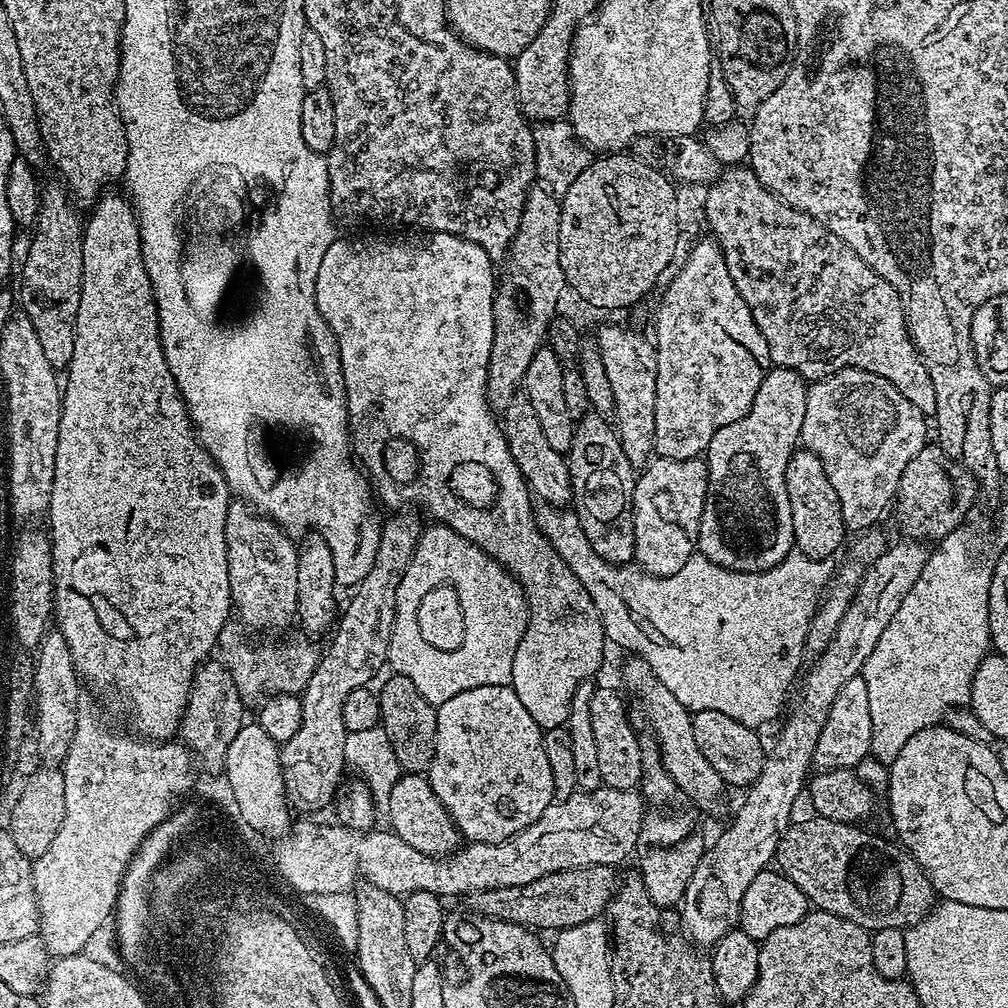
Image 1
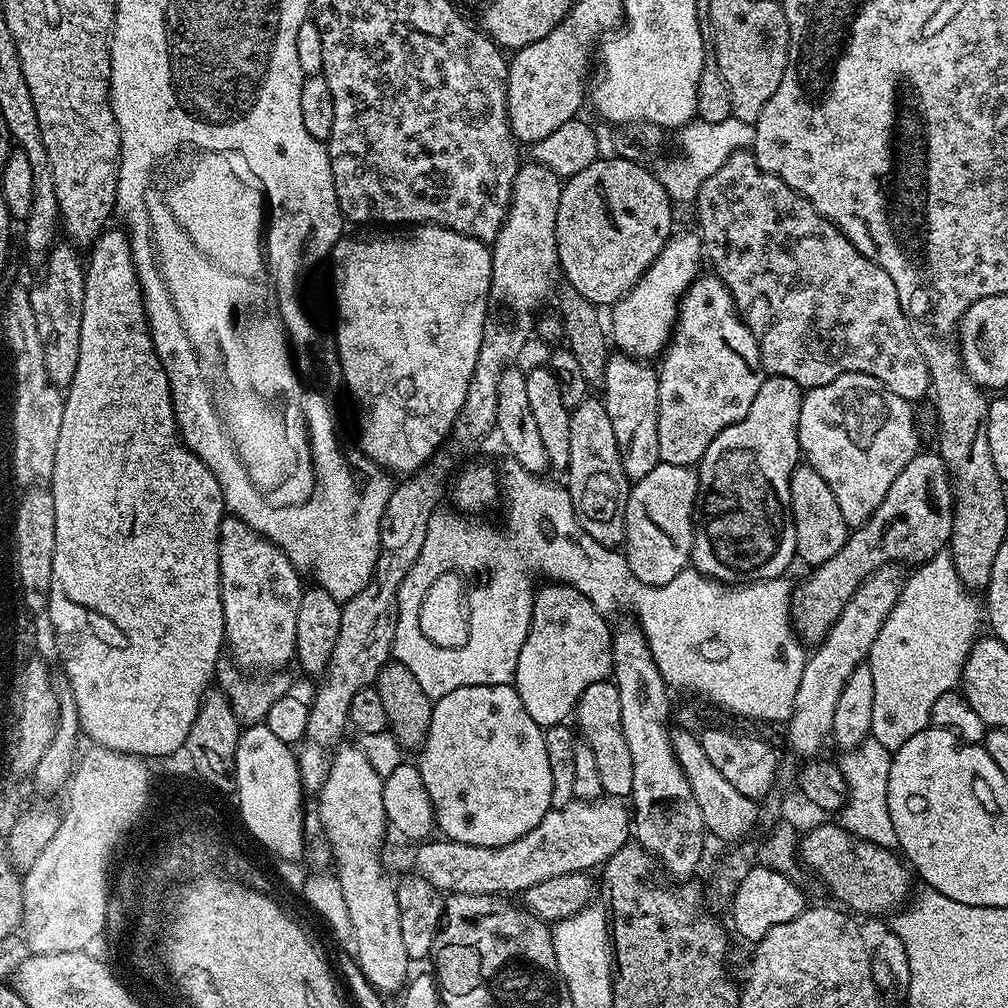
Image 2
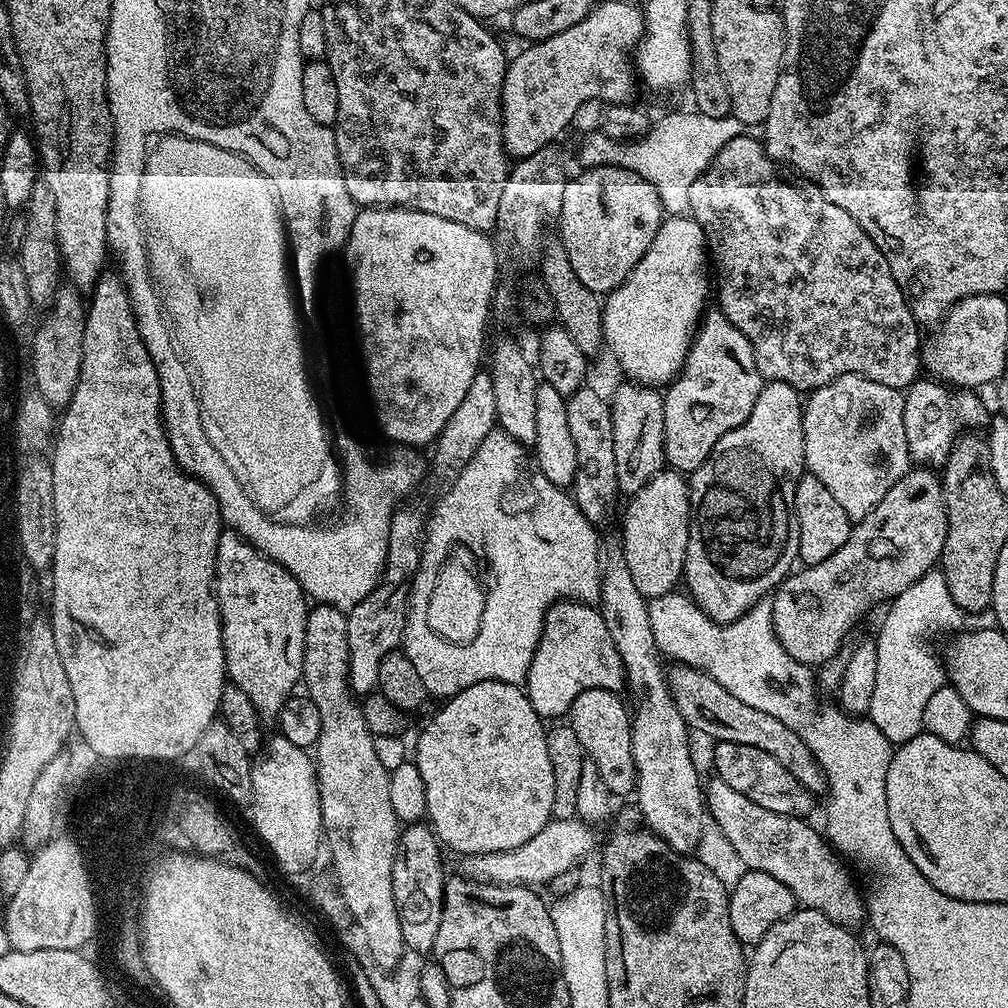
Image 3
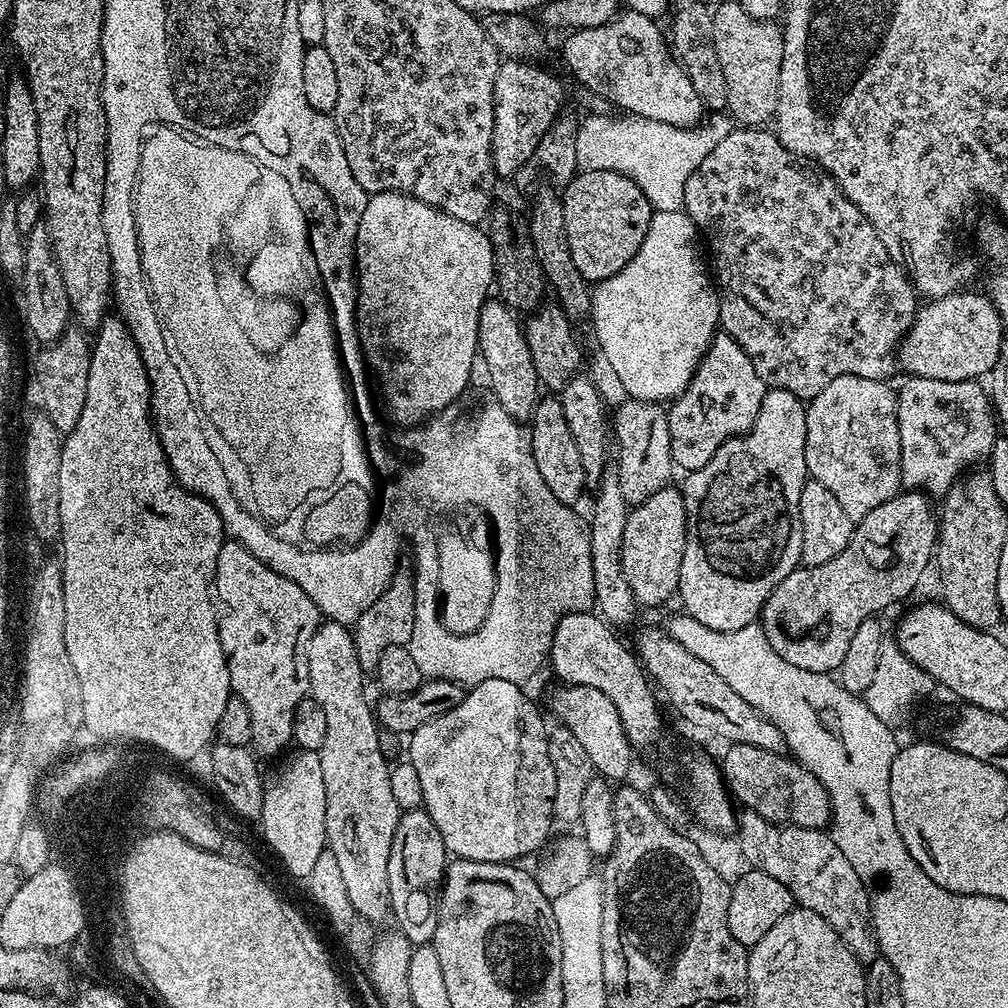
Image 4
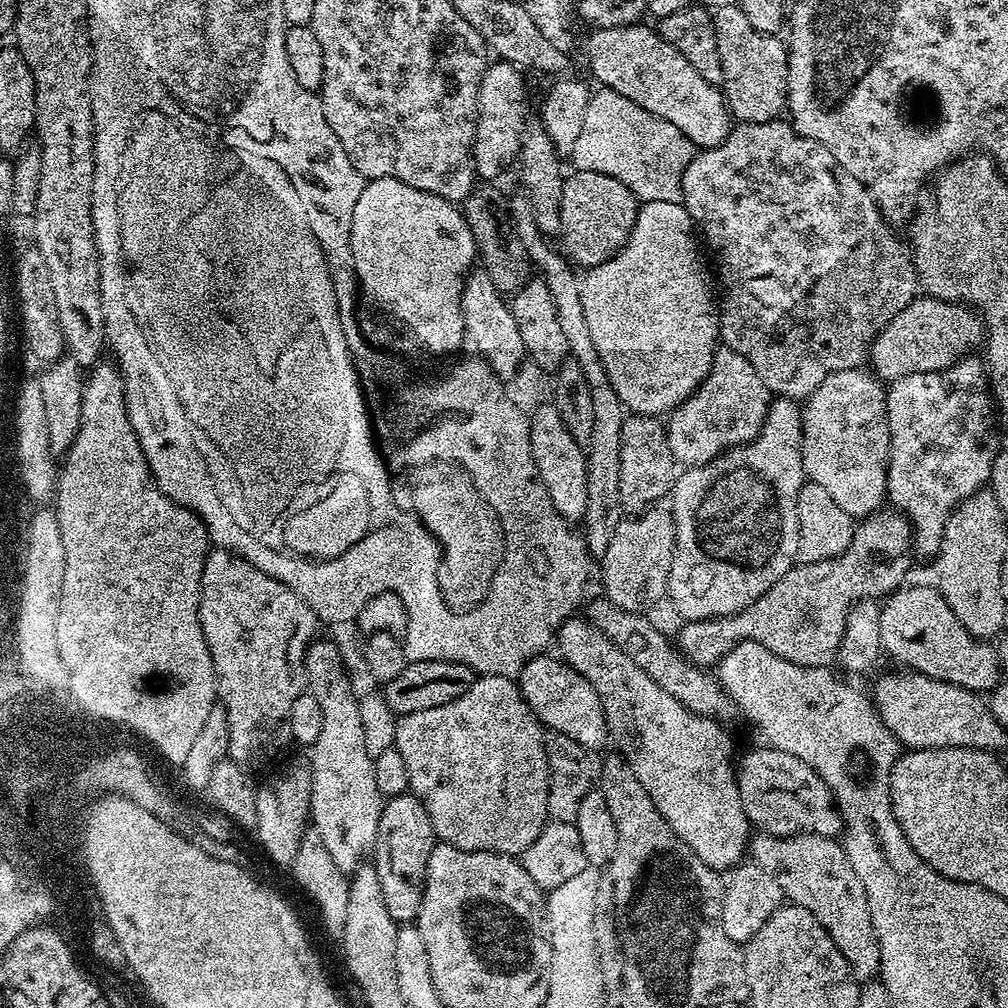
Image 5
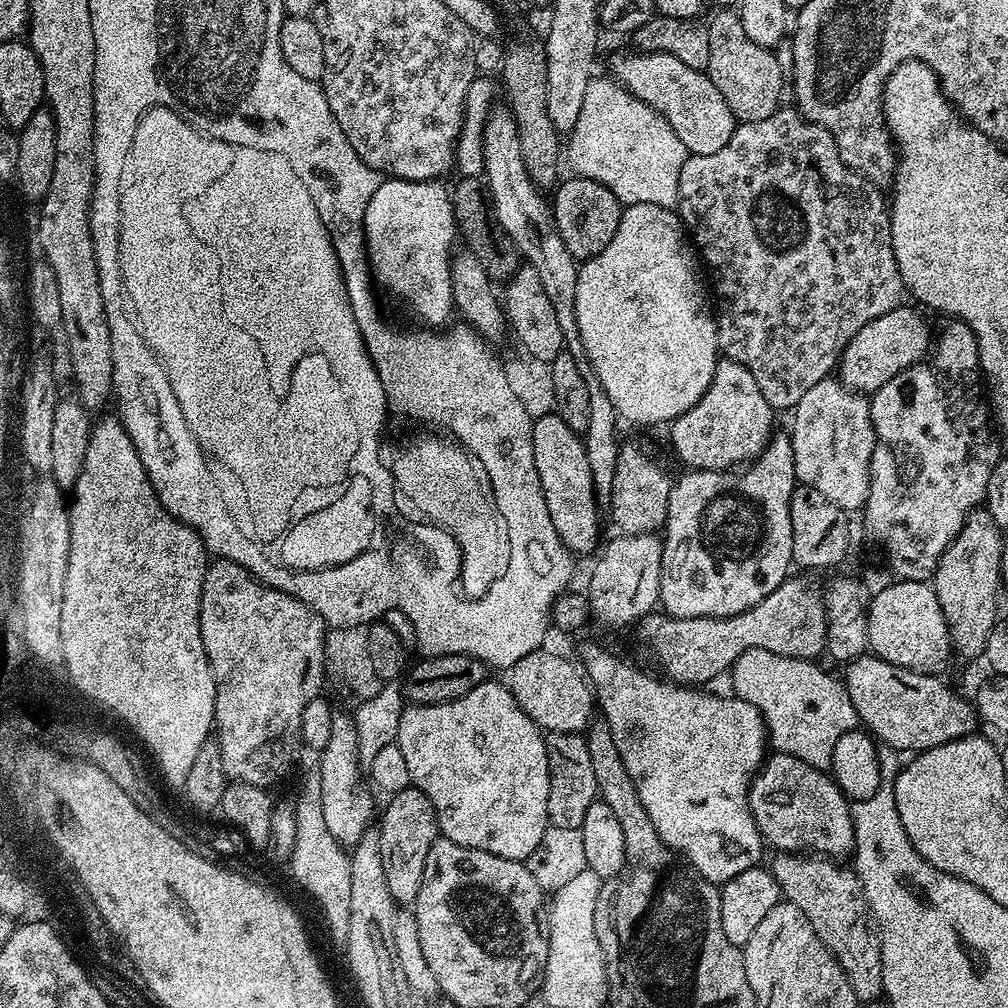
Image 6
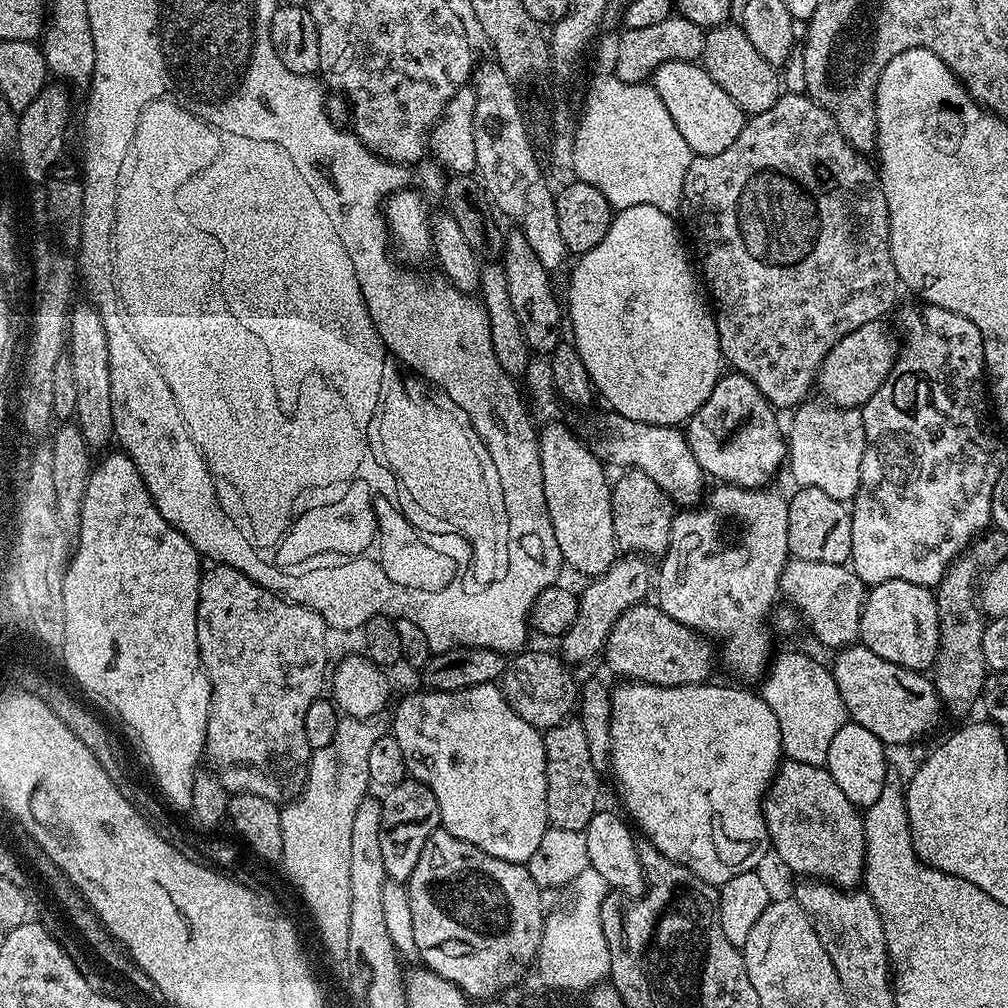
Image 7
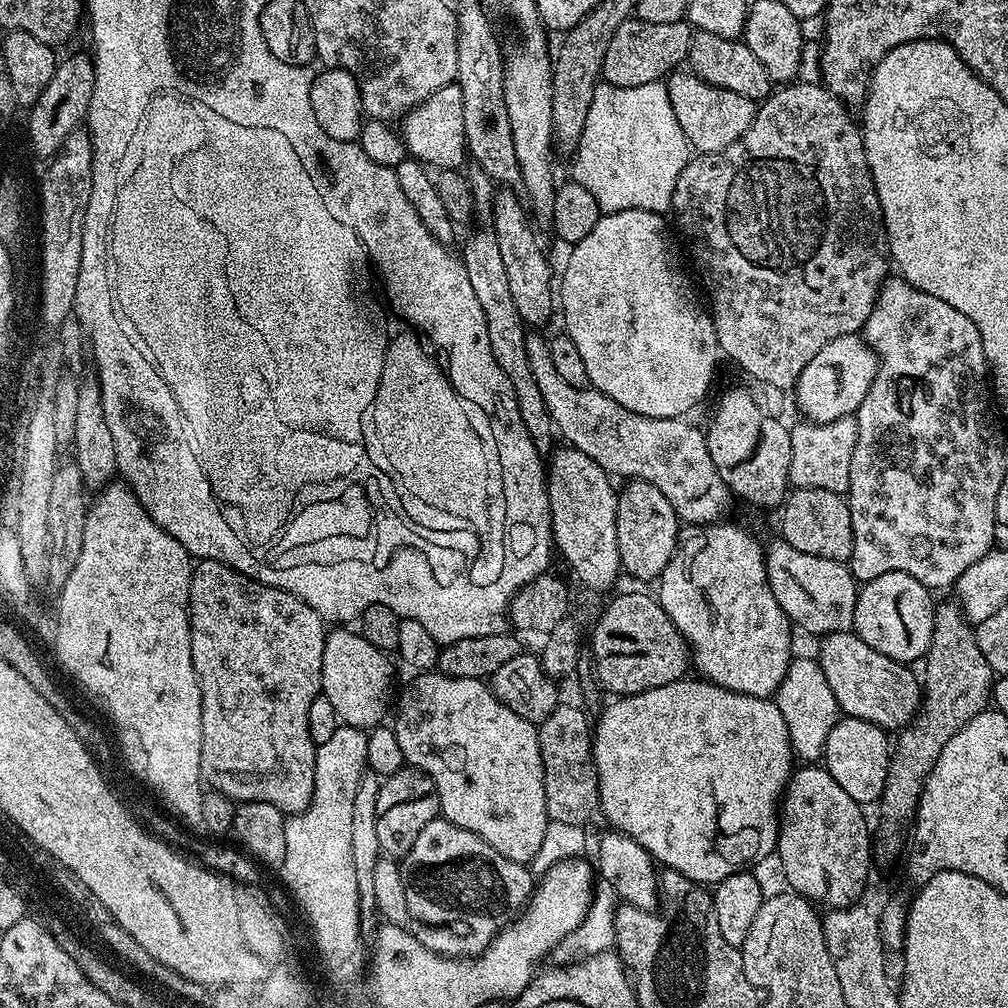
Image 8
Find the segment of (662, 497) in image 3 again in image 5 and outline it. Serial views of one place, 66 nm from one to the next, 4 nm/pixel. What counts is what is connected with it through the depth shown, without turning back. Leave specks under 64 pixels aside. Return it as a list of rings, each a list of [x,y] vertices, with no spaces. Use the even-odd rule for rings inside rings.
[[[653,506],[646,512],[621,519],[610,546],[599,561],[600,580],[604,583],[603,595],[615,608],[623,612],[647,613],[668,594],[670,566],[676,553],[676,527],[671,511]]]

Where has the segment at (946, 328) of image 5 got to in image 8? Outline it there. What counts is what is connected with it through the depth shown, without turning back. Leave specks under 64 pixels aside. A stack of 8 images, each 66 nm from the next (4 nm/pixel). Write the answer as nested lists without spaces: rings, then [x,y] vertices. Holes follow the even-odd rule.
[[[859,335],[834,338],[834,342],[822,346],[812,361],[806,362],[806,370],[802,370],[794,389],[796,404],[804,415],[801,417],[814,424],[855,417],[874,382],[877,363],[875,352]]]

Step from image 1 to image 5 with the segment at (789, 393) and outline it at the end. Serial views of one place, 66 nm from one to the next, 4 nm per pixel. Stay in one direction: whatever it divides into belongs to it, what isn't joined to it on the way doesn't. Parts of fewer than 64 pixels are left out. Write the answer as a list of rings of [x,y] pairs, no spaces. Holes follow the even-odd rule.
[[[776,398],[769,403],[768,413],[764,419],[764,425],[758,435],[748,444],[722,453],[708,464],[697,468],[684,468],[676,477],[676,483],[672,485],[670,493],[670,511],[672,521],[676,527],[676,553],[674,562],[670,566],[670,578],[668,579],[667,599],[672,600],[676,612],[681,621],[711,620],[717,616],[735,616],[737,612],[744,611],[766,594],[782,574],[786,574],[794,567],[798,560],[798,490],[806,483],[804,467],[802,466],[802,418],[804,417],[801,405],[794,400]]]

